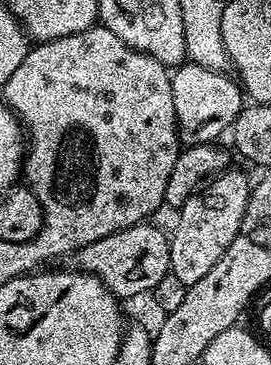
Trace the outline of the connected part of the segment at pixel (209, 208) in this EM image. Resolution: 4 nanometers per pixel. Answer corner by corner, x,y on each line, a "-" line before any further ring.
232,170
221,171
203,188
204,195
193,193
178,209
176,228
170,231
170,273
189,288
218,265
222,253
230,249
230,241
238,237
242,217
246,217
250,179
248,183
242,172

